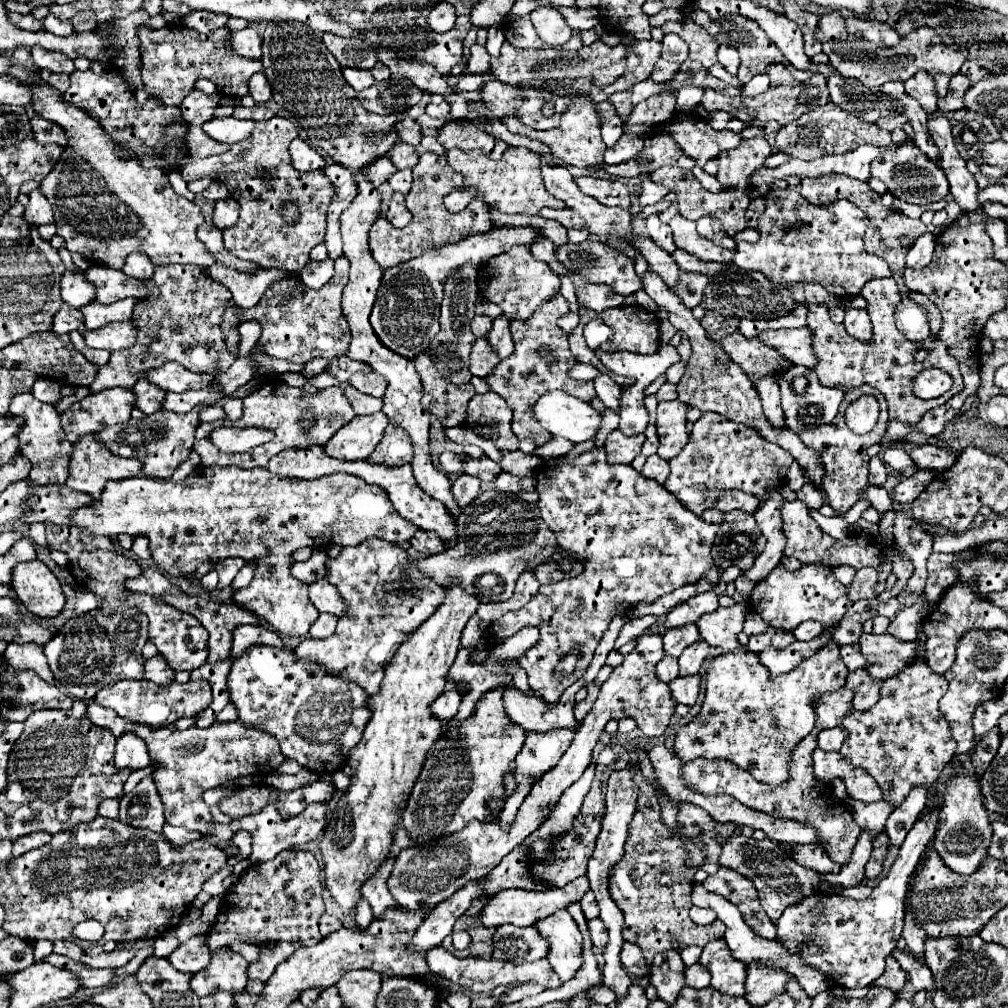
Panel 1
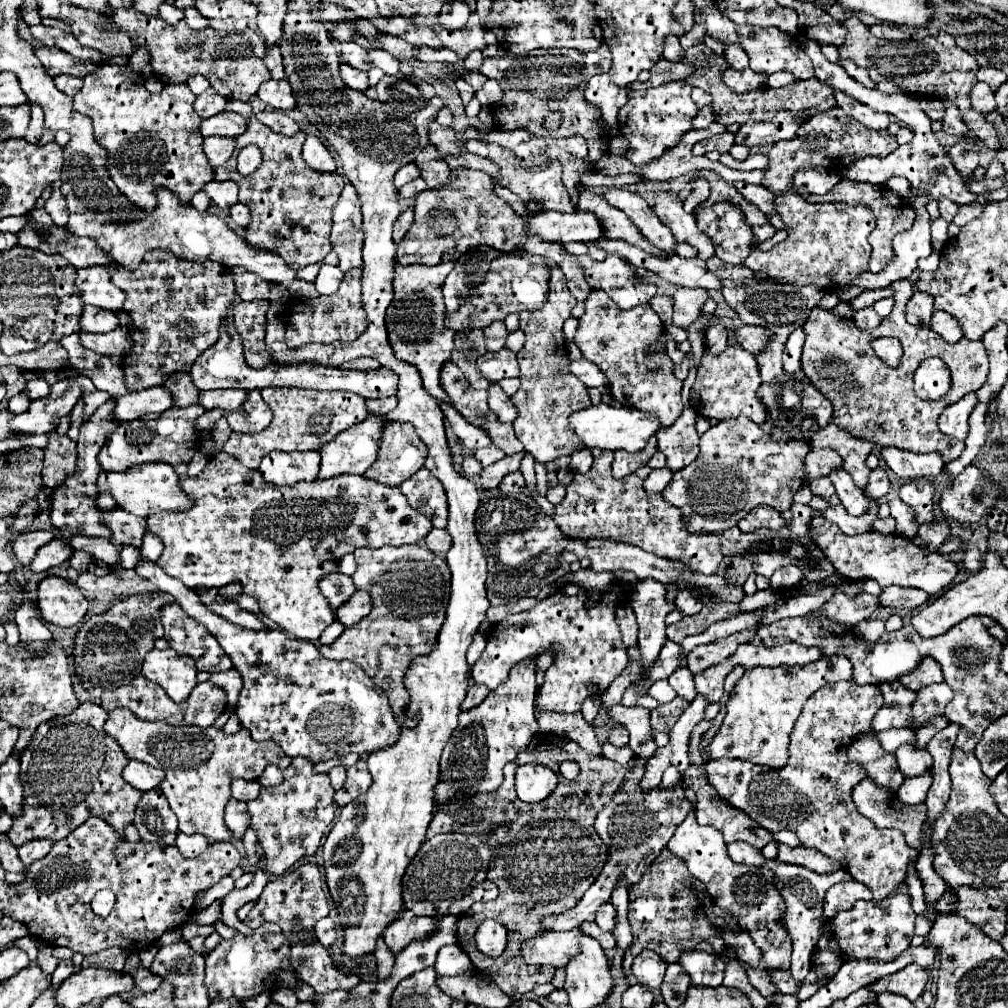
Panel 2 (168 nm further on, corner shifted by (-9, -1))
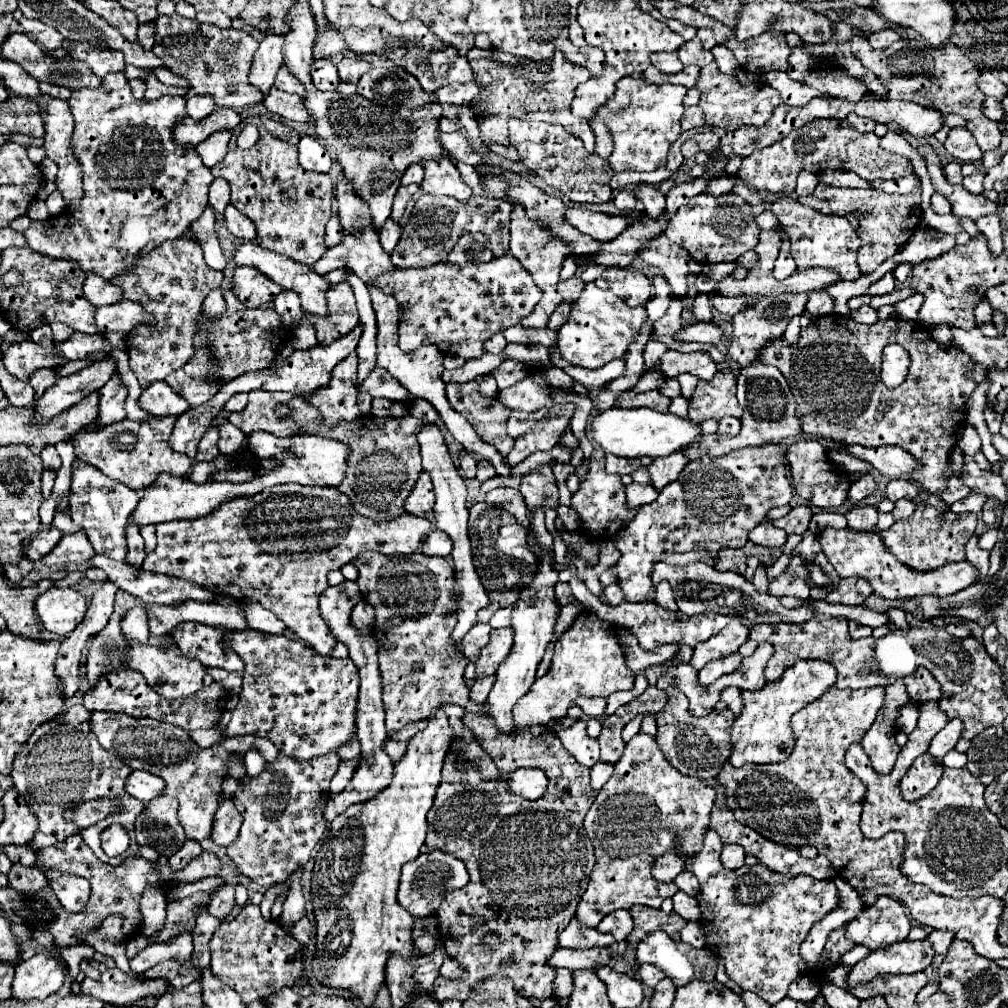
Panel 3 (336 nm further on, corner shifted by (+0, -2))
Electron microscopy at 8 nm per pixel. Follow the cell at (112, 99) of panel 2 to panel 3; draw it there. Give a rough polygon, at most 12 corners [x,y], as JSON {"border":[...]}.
{"border":[[75,90],[79,208],[27,246],[105,280],[183,230],[215,180],[183,96]]}

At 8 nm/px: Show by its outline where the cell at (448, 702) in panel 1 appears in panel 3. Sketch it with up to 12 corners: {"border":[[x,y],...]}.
{"border":[[495,676],[475,680],[469,698],[483,704]]}

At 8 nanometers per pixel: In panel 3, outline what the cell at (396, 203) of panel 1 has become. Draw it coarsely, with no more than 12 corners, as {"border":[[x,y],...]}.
{"border":[[393,218],[379,232],[381,246],[387,254],[393,252],[401,226]]}

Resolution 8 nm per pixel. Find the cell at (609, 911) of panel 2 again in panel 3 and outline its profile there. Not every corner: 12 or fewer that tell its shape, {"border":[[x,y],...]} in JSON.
{"border":[[629,910],[611,912],[599,932],[625,940],[633,928]]}

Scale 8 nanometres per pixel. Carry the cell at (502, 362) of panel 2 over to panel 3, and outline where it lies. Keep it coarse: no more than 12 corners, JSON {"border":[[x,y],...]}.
{"border":[[503,360],[491,372],[499,390],[527,376],[527,366]]}

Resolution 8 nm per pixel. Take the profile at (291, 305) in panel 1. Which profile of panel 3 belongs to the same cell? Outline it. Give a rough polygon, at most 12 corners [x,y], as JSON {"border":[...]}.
{"border":[[347,282],[331,286],[329,316],[305,318],[319,344],[349,334],[359,324],[355,296]]}

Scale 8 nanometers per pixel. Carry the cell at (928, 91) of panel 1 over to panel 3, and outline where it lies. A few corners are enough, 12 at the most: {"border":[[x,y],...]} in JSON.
{"border":[[963,126],[951,128],[945,150],[965,162],[981,160],[973,134]]}

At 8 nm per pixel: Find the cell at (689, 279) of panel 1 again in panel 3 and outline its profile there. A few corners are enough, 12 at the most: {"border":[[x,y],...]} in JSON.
{"border":[[673,298],[653,332],[675,336],[681,330],[683,300]]}

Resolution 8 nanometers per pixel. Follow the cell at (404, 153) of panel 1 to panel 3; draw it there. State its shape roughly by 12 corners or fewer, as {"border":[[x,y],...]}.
{"border":[[451,158],[427,160],[421,166],[423,194],[447,194],[467,202],[463,184]]}

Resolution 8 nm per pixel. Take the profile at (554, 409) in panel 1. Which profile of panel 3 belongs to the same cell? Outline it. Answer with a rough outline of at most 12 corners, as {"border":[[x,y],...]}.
{"border":[[609,408],[589,434],[623,458],[669,456],[697,424],[651,408]]}

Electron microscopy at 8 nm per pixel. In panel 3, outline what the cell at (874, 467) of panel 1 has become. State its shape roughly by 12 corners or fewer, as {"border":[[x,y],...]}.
{"border":[[863,474],[849,488],[853,504],[875,490],[871,474]]}

